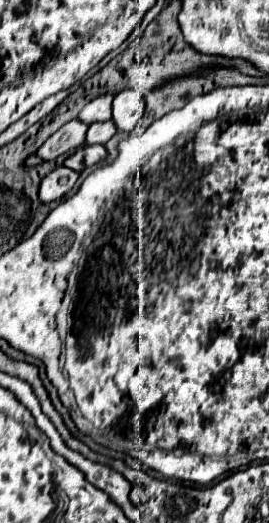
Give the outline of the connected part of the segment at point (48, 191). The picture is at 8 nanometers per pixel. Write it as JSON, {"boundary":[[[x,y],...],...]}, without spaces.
{"boundary":[[[57,167],[55,171],[51,171],[39,185],[39,199],[43,203],[51,203],[51,201],[59,201],[61,197],[65,197],[75,181],[77,181],[77,173],[73,169],[67,167]]]}

